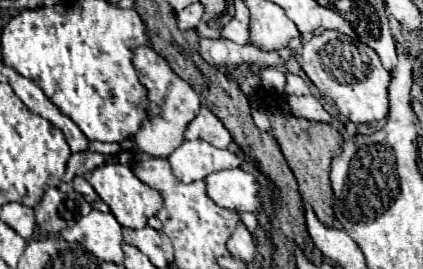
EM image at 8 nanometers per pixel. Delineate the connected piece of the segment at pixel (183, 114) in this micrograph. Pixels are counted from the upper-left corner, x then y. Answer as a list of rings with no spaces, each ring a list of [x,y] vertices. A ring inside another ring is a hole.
[[[137,48],[133,64],[135,64],[135,68],[141,74],[143,86],[149,90],[151,116],[153,116],[153,120],[143,124],[141,130],[135,134],[137,146],[139,146],[141,152],[145,152],[149,156],[167,158],[177,146],[181,146],[181,142],[185,140],[183,132],[185,132],[187,124],[197,116],[197,112],[201,108],[199,94],[183,78],[179,78],[171,70],[171,66],[167,64],[165,58],[157,56],[155,50],[151,50],[151,48]]]

